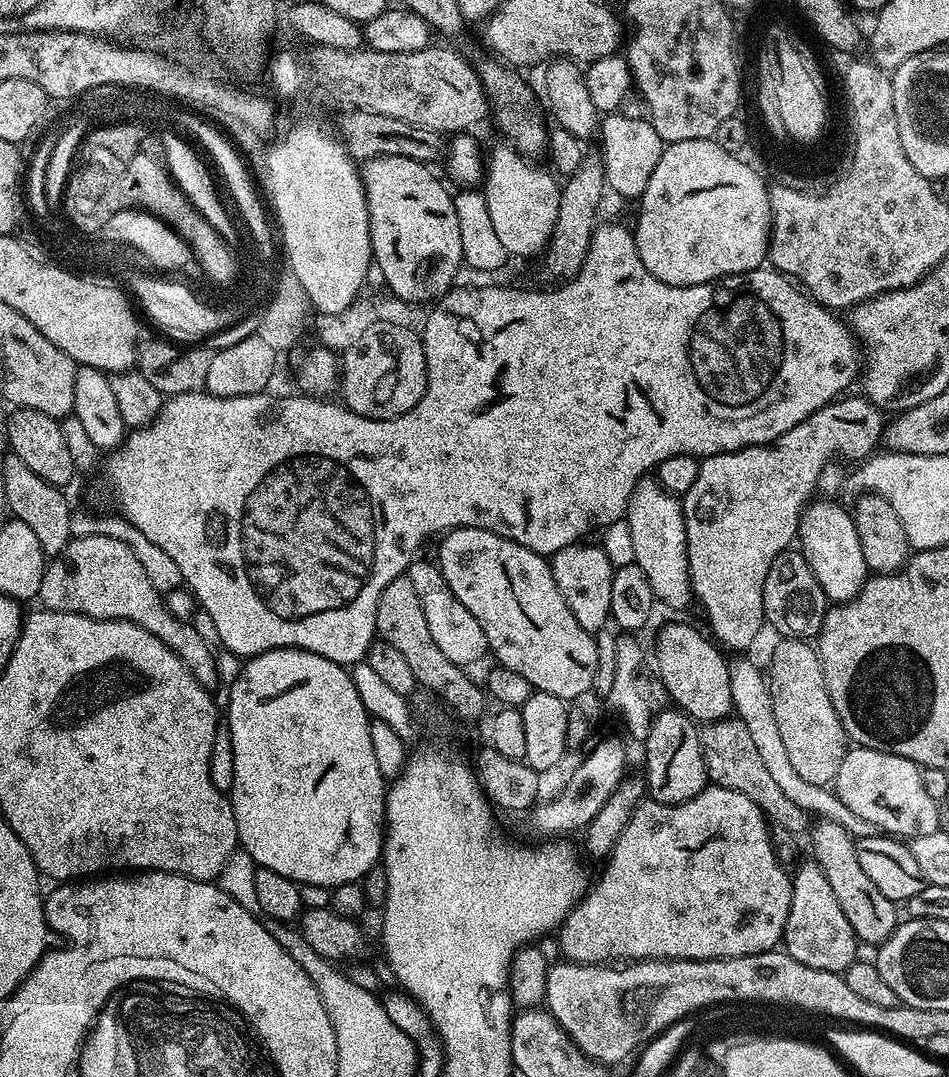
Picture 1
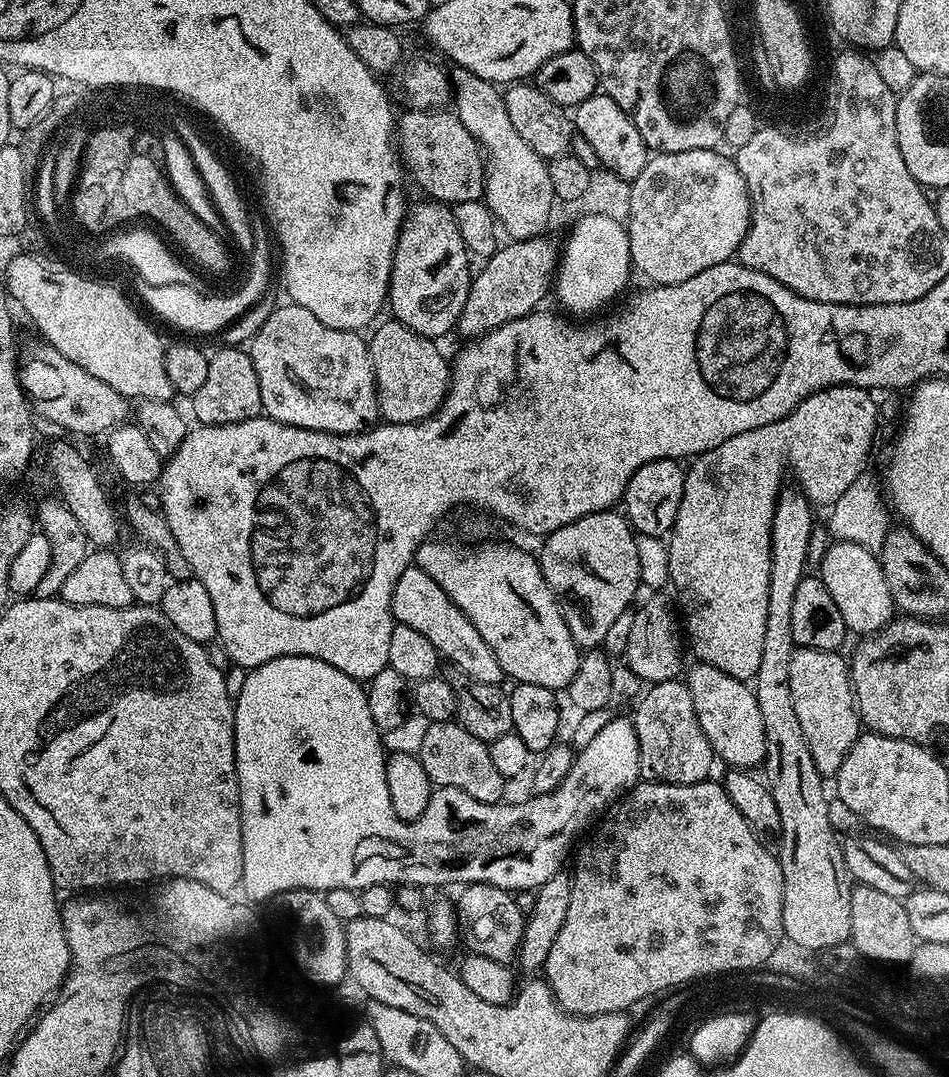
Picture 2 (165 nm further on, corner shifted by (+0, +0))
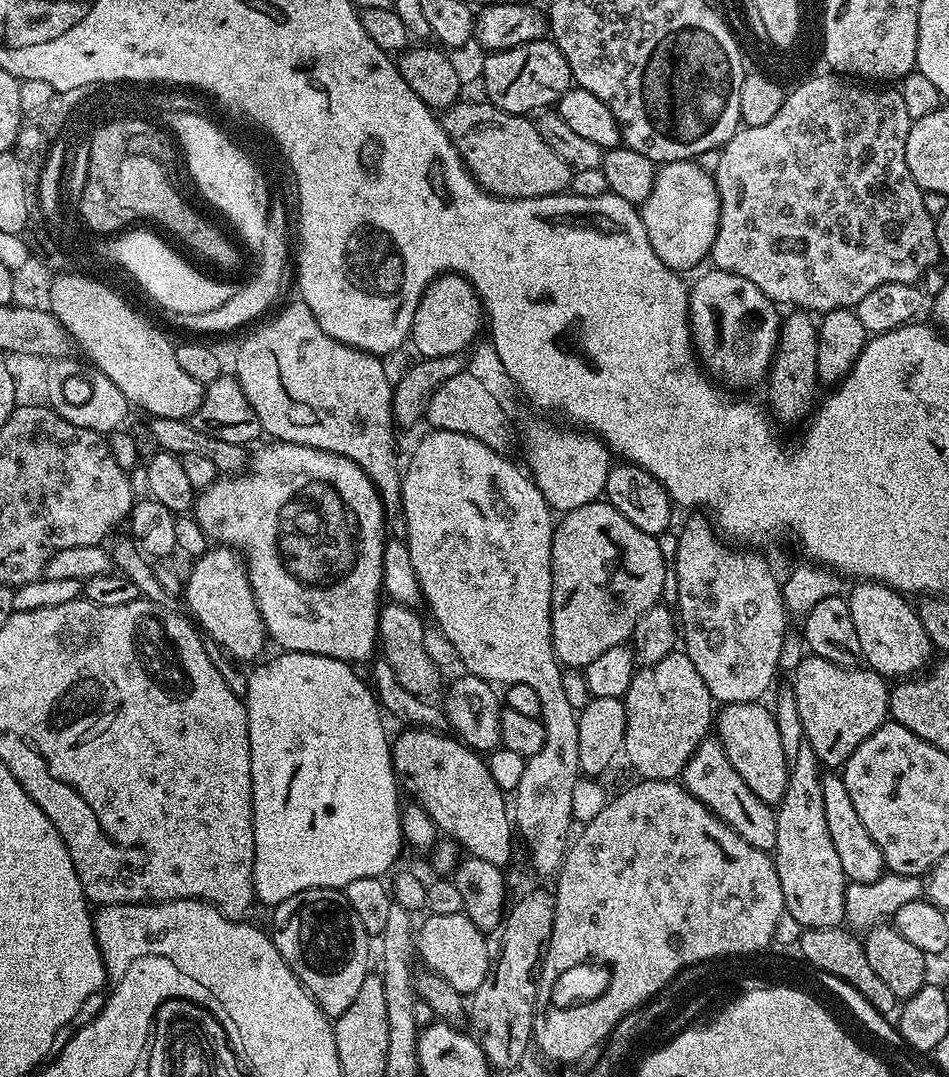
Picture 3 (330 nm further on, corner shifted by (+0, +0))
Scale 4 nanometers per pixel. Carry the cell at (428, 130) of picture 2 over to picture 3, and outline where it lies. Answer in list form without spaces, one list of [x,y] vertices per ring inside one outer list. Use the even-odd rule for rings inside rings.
[[[465,99],[443,113],[442,123],[450,142],[464,159],[468,173],[481,188],[501,200],[559,196],[572,186],[573,168],[550,150],[539,127],[527,115],[515,116],[493,104]]]

